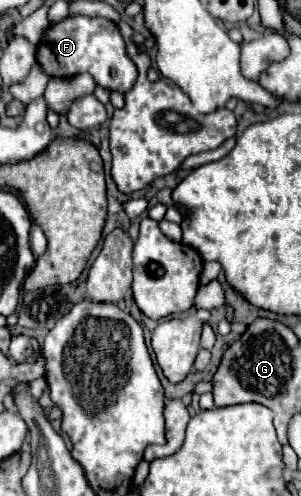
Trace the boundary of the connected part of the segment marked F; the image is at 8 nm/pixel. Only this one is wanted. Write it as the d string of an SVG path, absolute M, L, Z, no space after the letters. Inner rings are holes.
M68 16L62 22L50 24L38 44L36 60L50 78L68 78L88 72L98 86L118 90L122 94L128 92L128 88L132 88L132 84L136 82L136 66L126 54L124 38L118 26L106 18ZM112 70L116 70L116 76L110 74Z

